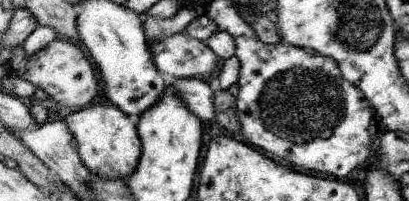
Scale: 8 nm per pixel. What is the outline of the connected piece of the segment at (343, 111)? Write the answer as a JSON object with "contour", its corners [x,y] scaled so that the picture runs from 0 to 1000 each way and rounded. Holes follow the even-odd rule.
{"contour":[[[619,164],[579,174],[575,284],[584,308],[584,463],[577,483],[587,687],[665,796],[770,876],[841,896],[868,836],[892,836],[912,751],[902,627],[910,527],[878,433],[839,393],[829,323],[802,279],[760,274],[707,214],[638,214]],[[633,423],[648,443],[648,512],[633,473]]]}

